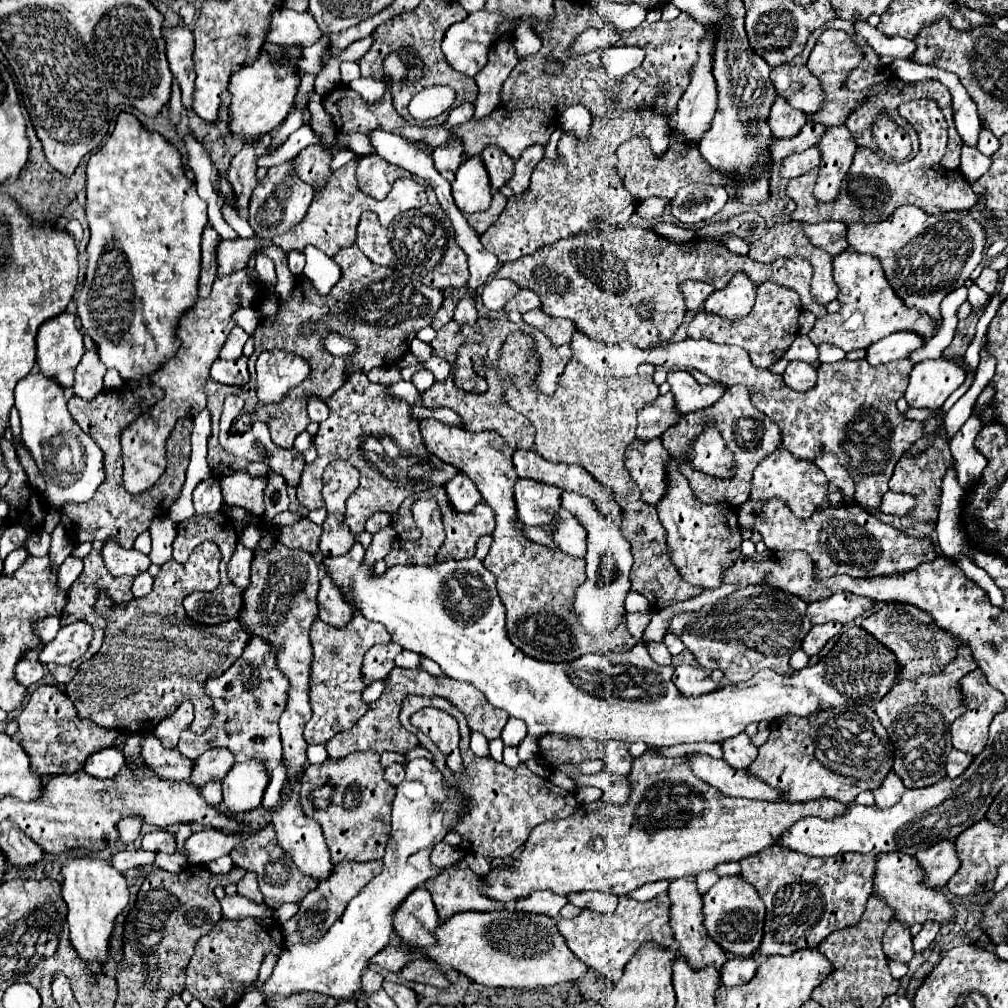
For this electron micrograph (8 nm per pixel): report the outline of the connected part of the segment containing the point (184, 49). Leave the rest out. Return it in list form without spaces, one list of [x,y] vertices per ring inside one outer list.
[[[174,26],[164,30],[164,42],[166,42],[166,58],[170,64],[172,74],[180,82],[182,90],[182,104],[186,108],[192,106],[192,92],[194,92],[194,62],[192,62],[192,52],[194,52],[194,36],[186,26]]]

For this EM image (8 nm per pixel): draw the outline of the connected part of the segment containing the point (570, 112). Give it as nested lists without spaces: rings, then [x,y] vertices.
[[[568,106],[562,114],[562,130],[574,132],[582,142],[590,140],[590,124],[592,116],[584,106]]]

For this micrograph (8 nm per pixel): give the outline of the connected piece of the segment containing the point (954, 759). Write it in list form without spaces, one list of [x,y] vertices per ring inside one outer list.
[[[952,750],[952,752],[948,754],[948,760],[946,760],[946,776],[948,776],[948,778],[960,776],[960,774],[968,768],[970,762],[972,762],[972,756],[970,756],[970,754],[960,752],[960,750]]]

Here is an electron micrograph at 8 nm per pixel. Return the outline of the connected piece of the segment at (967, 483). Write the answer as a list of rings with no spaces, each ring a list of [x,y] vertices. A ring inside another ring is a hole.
[[[986,388],[978,396],[978,402],[976,402],[976,408],[974,408],[972,416],[966,420],[966,424],[960,428],[960,432],[950,440],[954,470],[956,470],[958,482],[962,484],[964,490],[970,490],[980,480],[980,476],[986,468],[986,458],[974,448],[974,438],[982,428],[982,420],[980,420],[982,406],[990,402],[992,394],[994,392],[990,388]]]

